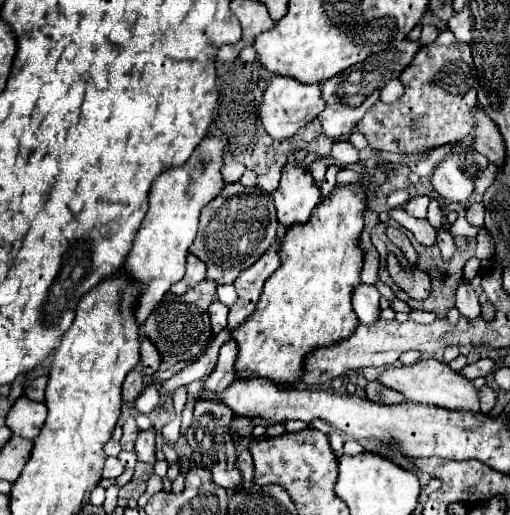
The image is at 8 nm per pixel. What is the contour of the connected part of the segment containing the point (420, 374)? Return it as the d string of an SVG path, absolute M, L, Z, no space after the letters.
M430 357L420 359L414 365L406 365L406 367L388 367L376 379L384 387L400 391L408 401L414 401L414 403L432 403L432 405L452 409L452 411L480 413L478 389L474 389L474 385L468 379L464 379L462 375L452 371L446 363L440 363L436 359L430 359Z

